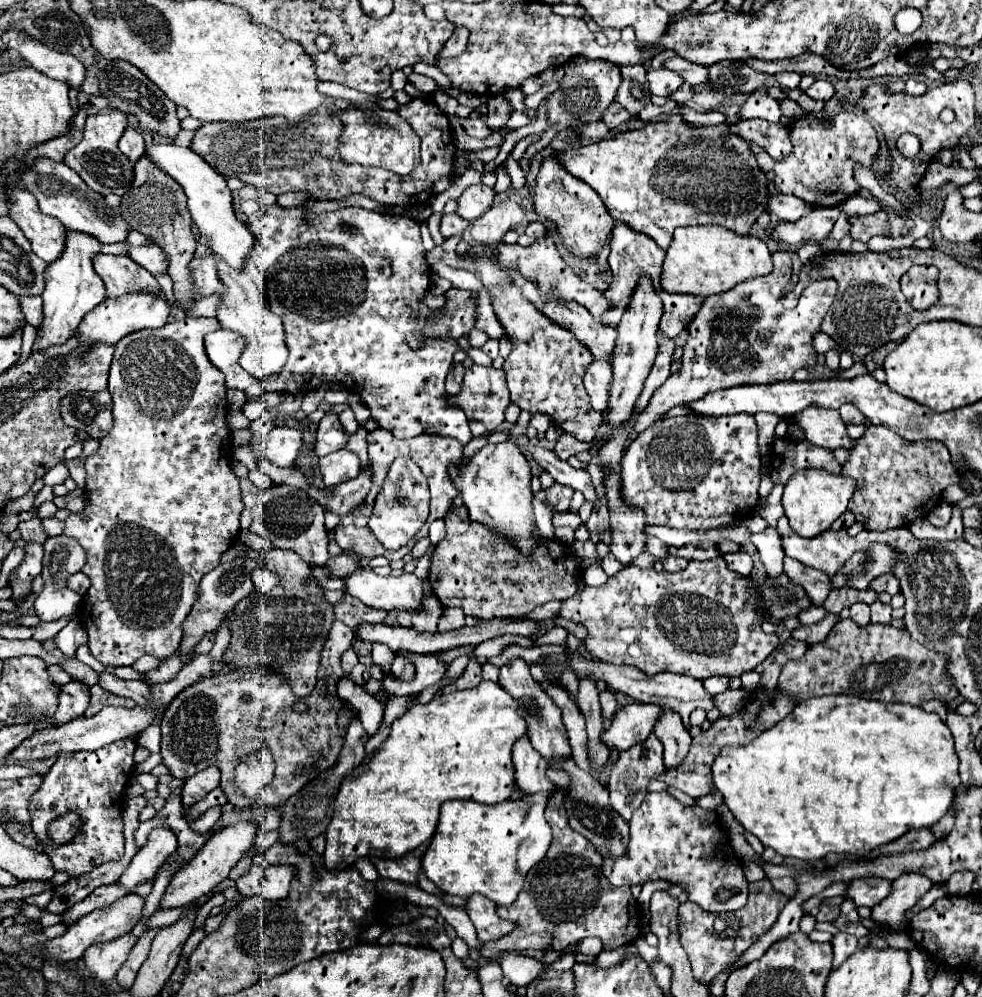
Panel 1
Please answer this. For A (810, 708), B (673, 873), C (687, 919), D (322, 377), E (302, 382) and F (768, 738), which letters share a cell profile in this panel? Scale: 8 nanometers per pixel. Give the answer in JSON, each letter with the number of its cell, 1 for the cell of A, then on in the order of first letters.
{"A":1,"B":2,"C":3,"D":4,"E":4,"F":1}

